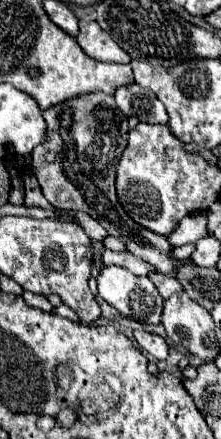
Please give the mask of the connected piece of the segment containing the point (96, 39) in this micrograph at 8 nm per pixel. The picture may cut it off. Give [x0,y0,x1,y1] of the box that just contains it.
[77,20,131,64]

